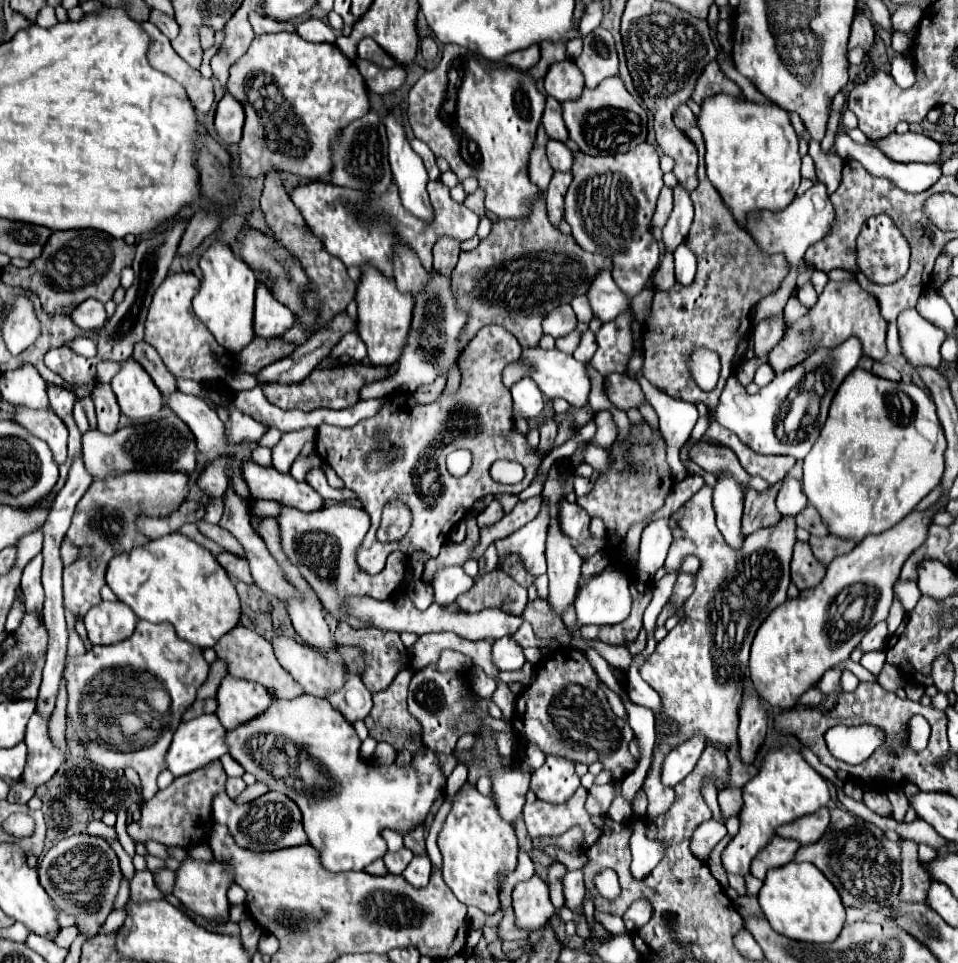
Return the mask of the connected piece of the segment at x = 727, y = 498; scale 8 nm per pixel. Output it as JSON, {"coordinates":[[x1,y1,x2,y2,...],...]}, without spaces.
{"coordinates":[[721,477,713,487,713,507,717,511,717,527,723,533,725,541,733,549,743,547,745,535,741,533,741,517,743,517,743,495,741,487,737,487,735,479]]}

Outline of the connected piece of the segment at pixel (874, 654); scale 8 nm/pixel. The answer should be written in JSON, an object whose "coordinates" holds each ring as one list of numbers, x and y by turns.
{"coordinates":[[871,651,871,653,865,653,861,657,861,665,871,671,873,675,879,675,883,665,885,665,885,651]]}

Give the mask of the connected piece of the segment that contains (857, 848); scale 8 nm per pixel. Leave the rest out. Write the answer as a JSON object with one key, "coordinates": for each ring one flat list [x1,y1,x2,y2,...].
{"coordinates":[[829,809,831,823,819,841,811,845,801,845,795,853,795,861,813,863,839,891,843,905,849,907,869,907,881,911,885,907,897,907,897,895,901,887,901,871,897,867,897,855,901,851,899,843,893,843,885,833,843,809]]}

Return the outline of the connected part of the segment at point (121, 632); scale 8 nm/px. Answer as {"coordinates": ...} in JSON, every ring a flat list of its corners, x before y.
{"coordinates":[[101,601,85,615,85,629,93,645,111,645,133,635,137,615,121,601]]}

